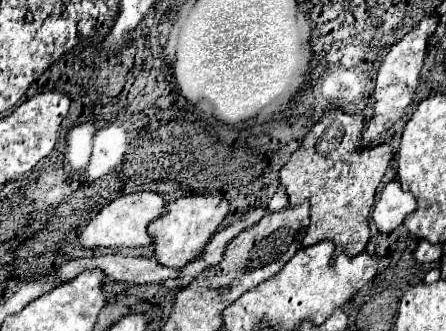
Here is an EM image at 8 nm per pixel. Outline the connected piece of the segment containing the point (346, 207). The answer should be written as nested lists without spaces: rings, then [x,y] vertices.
[[[338,109],[330,111],[310,129],[302,145],[280,171],[280,185],[288,191],[290,205],[300,205],[302,201],[310,203],[310,225],[299,233],[303,248],[328,239],[336,245],[336,251],[354,257],[364,251],[370,239],[370,207],[376,187],[392,159],[392,149],[388,145],[362,149],[358,141],[360,133],[362,115],[348,115]]]

